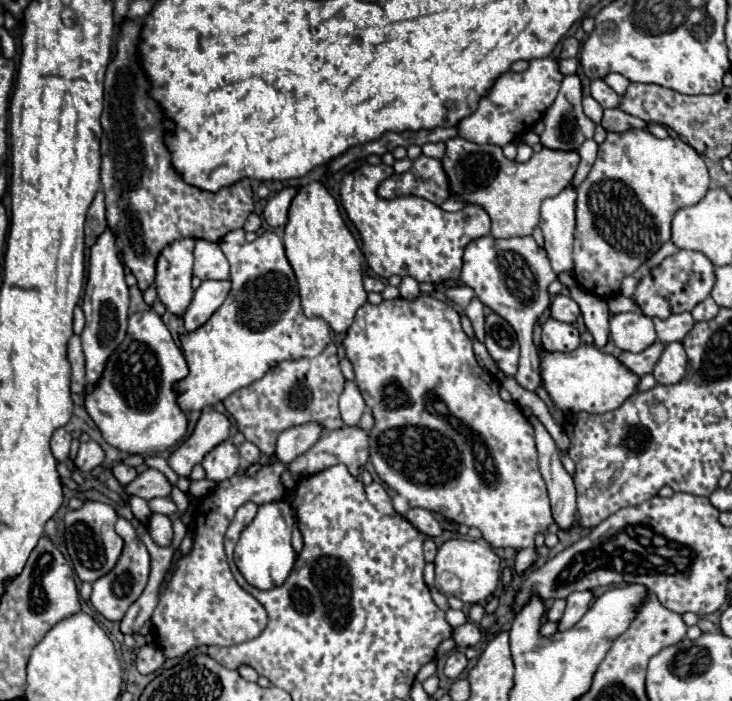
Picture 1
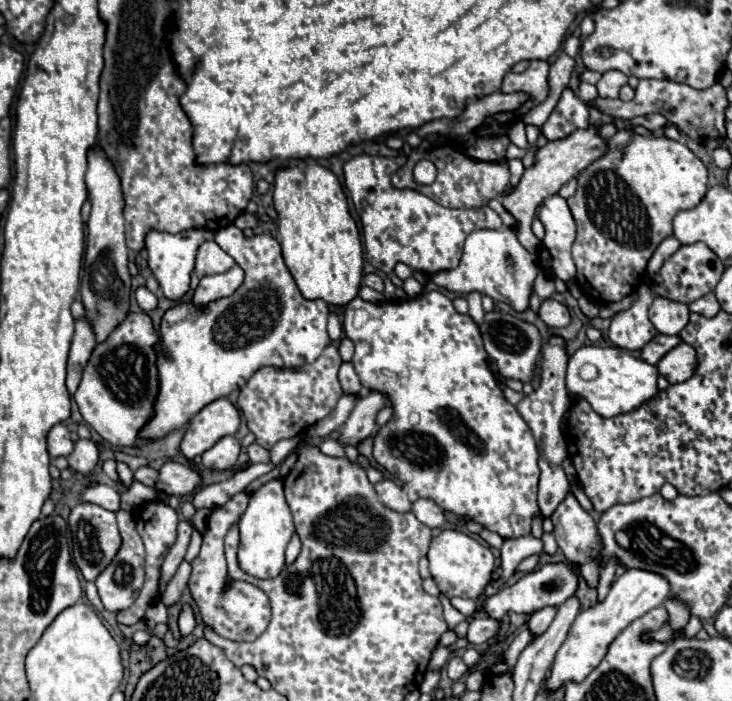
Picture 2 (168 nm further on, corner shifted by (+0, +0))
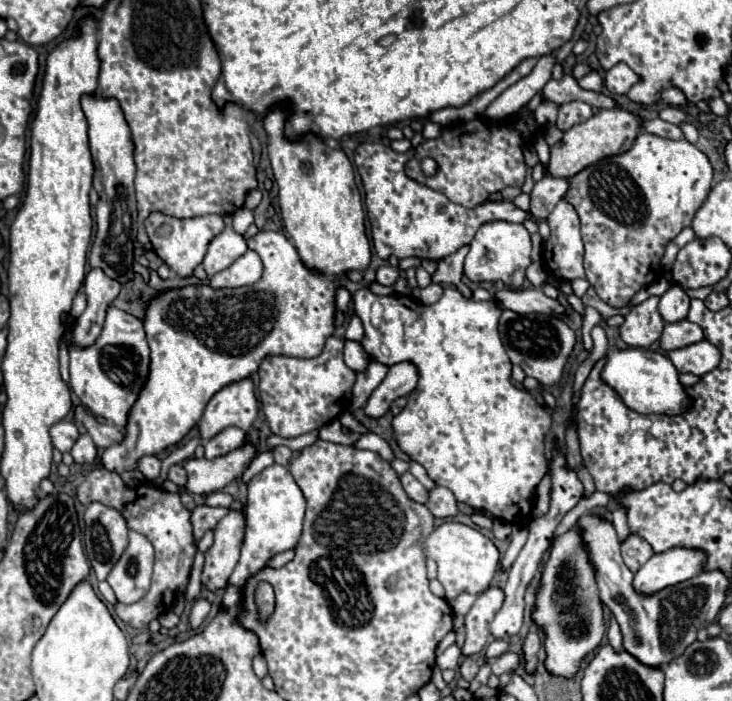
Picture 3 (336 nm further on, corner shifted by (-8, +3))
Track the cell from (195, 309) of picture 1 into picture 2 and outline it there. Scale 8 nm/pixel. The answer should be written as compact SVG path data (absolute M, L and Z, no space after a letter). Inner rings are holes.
M234 266L232 270L224 272L224 274L214 274L214 276L204 276L198 284L198 288L194 290L194 304L198 308L204 308L208 306L212 300L218 300L218 298L226 298L226 296L232 296L238 286L244 282L244 272L242 268Z

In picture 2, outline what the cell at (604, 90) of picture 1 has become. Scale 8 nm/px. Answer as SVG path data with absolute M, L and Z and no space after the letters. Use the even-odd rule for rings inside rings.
M610 70L602 76L602 80L596 84L600 98L618 98L618 90L620 86L624 86L628 82L628 76L618 72L618 70Z

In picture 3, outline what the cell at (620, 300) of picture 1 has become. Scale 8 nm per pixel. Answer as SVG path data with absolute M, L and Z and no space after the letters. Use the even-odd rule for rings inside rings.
M672 285L660 297L660 315L666 323L676 323L686 319L688 307L690 307L690 297L680 285Z

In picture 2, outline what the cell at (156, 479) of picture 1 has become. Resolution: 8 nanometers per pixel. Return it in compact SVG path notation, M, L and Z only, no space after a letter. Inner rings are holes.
M166 462L160 468L154 488L168 496L184 496L184 494L190 494L194 490L194 486L198 486L198 484L200 484L200 476L194 470L178 464L178 462Z

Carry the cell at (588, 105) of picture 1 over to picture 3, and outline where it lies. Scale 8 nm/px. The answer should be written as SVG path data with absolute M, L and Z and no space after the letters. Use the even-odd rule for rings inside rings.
M590 71L582 79L578 79L578 85L582 89L588 89L588 91L600 91L602 85L604 85L604 81L602 81L602 75L598 71Z

